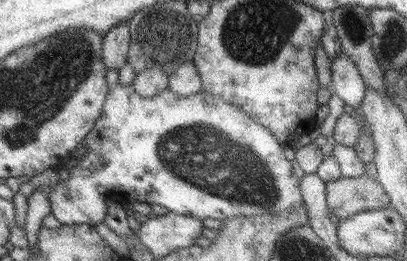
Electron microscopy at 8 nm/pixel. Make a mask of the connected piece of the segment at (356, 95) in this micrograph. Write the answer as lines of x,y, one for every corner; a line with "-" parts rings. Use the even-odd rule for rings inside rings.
337,54
330,62
331,94
338,96
344,104
354,110
359,108
366,86
359,71
345,54

